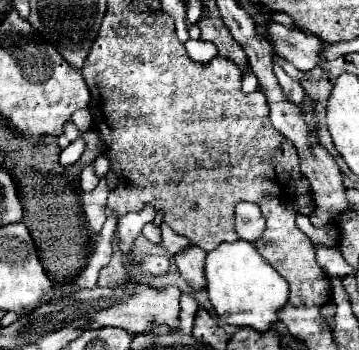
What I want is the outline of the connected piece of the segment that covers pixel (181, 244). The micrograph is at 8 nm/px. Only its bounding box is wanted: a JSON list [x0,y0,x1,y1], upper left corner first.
[160,223,190,255]

